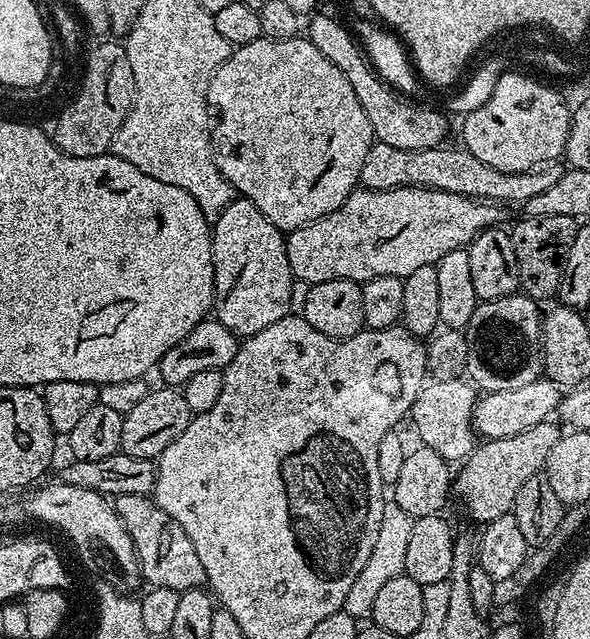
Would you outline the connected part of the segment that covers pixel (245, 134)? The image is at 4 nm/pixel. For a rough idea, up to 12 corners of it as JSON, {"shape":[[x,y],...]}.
{"shape":[[308,37],[213,71],[213,159],[282,232],[331,213],[375,141]]}

